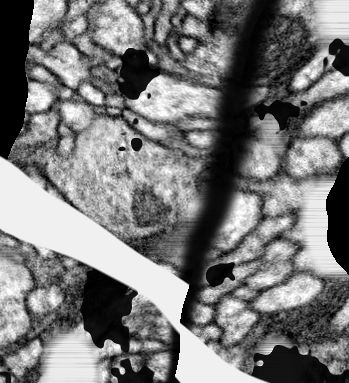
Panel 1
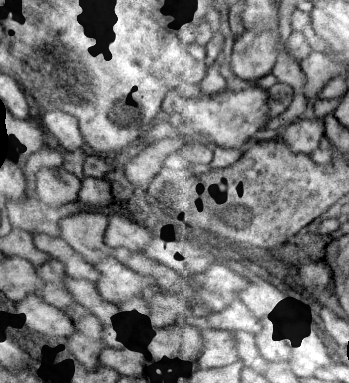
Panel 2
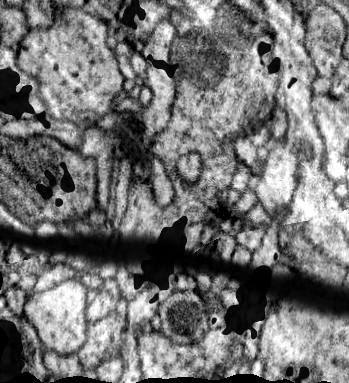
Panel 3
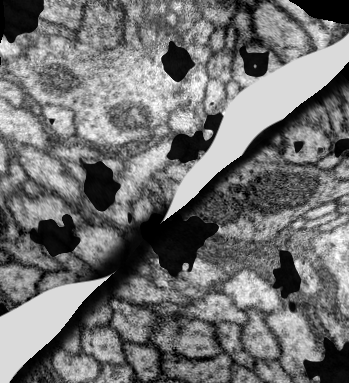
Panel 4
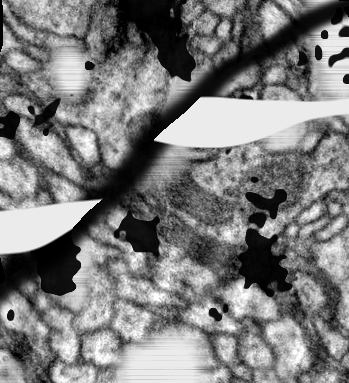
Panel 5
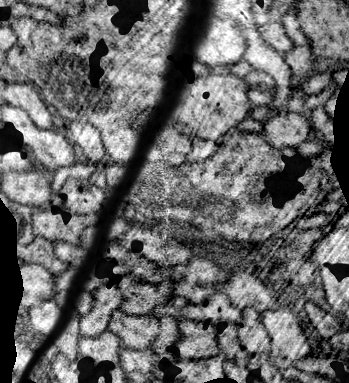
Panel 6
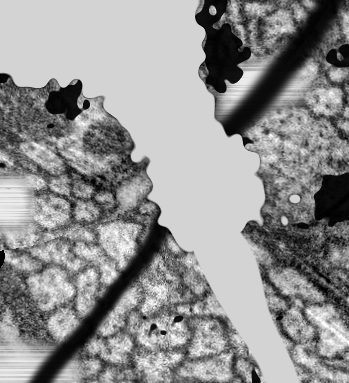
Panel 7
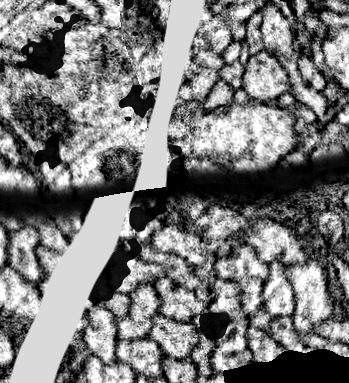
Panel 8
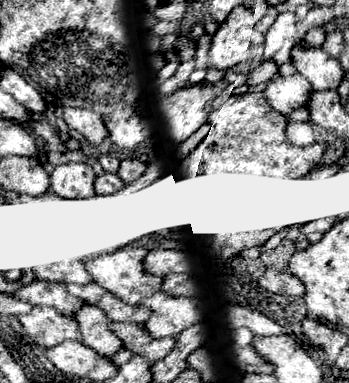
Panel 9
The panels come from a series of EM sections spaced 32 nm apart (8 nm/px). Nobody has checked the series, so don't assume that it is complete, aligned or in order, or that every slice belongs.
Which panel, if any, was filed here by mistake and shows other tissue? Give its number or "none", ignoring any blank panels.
3

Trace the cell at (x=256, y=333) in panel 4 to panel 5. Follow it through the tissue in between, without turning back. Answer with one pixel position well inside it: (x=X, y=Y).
(x=253, y=352)

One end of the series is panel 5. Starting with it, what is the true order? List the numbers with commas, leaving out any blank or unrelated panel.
5, 4, 8, 6, 2, 7, 1, 9

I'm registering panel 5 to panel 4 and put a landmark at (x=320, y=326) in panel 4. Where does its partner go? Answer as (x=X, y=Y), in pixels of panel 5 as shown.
(x=315, y=333)

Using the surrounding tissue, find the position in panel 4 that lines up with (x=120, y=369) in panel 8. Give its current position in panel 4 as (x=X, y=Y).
(x=88, y=362)

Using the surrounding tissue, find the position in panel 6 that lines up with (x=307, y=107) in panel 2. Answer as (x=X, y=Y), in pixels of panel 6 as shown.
(x=293, y=100)

